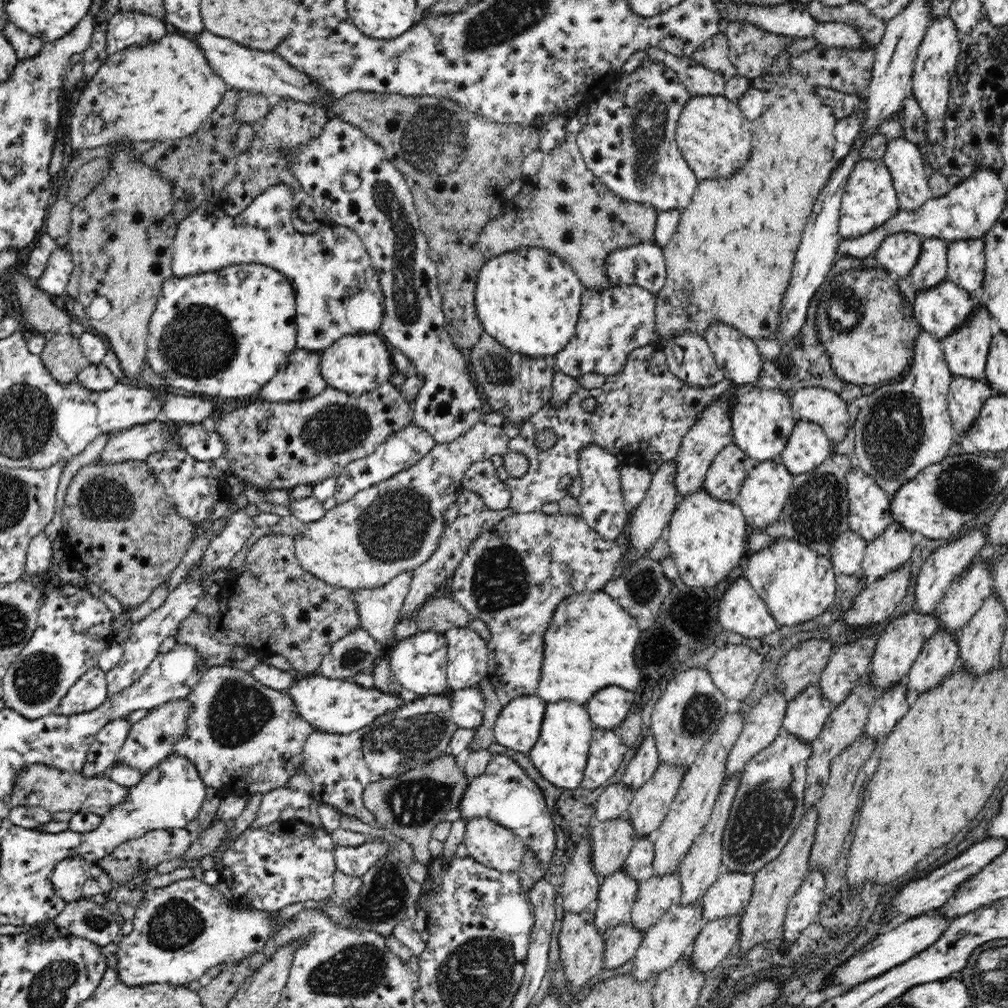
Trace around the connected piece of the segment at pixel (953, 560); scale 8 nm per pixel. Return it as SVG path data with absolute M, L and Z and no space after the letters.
M984 524L977 526L957 541L950 544L942 544L927 557L916 580L914 589L915 600L912 605L914 613L925 615L934 612L950 583L956 577L962 575L971 563L976 560L976 553L986 543L986 528L987 526L984 526Z

